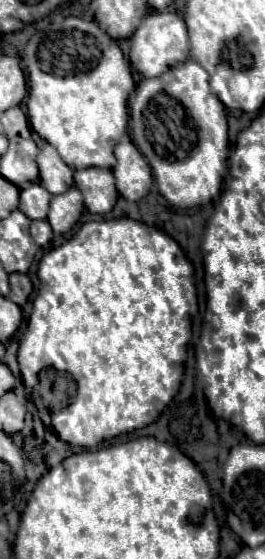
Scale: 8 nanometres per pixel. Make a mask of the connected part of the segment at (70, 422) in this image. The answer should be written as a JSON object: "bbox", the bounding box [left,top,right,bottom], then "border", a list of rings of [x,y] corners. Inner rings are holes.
{"bbox":[18,218,198,448],"border":[[[116,218],[116,220],[106,220],[106,222],[86,222],[74,236],[70,242],[62,244],[57,248],[51,249],[38,264],[38,280],[40,280],[40,288],[38,288],[38,296],[34,298],[34,308],[28,320],[28,328],[20,340],[20,350],[18,350],[18,364],[20,364],[20,373],[26,392],[31,394],[32,386],[38,382],[38,374],[42,368],[56,368],[60,372],[68,372],[78,386],[78,396],[76,400],[62,412],[54,412],[51,415],[51,427],[56,430],[56,434],[60,440],[74,444],[74,446],[84,446],[84,448],[94,448],[98,446],[102,440],[110,440],[118,434],[124,432],[132,432],[138,428],[144,428],[148,424],[152,424],[158,418],[166,405],[169,404],[174,396],[178,394],[182,378],[185,372],[186,346],[192,338],[192,322],[198,313],[198,303],[196,296],[196,288],[194,287],[194,272],[192,272],[192,264],[188,262],[188,258],[184,256],[182,248],[178,246],[178,242],[167,235],[163,230],[140,224],[136,220],[130,218]]]}

